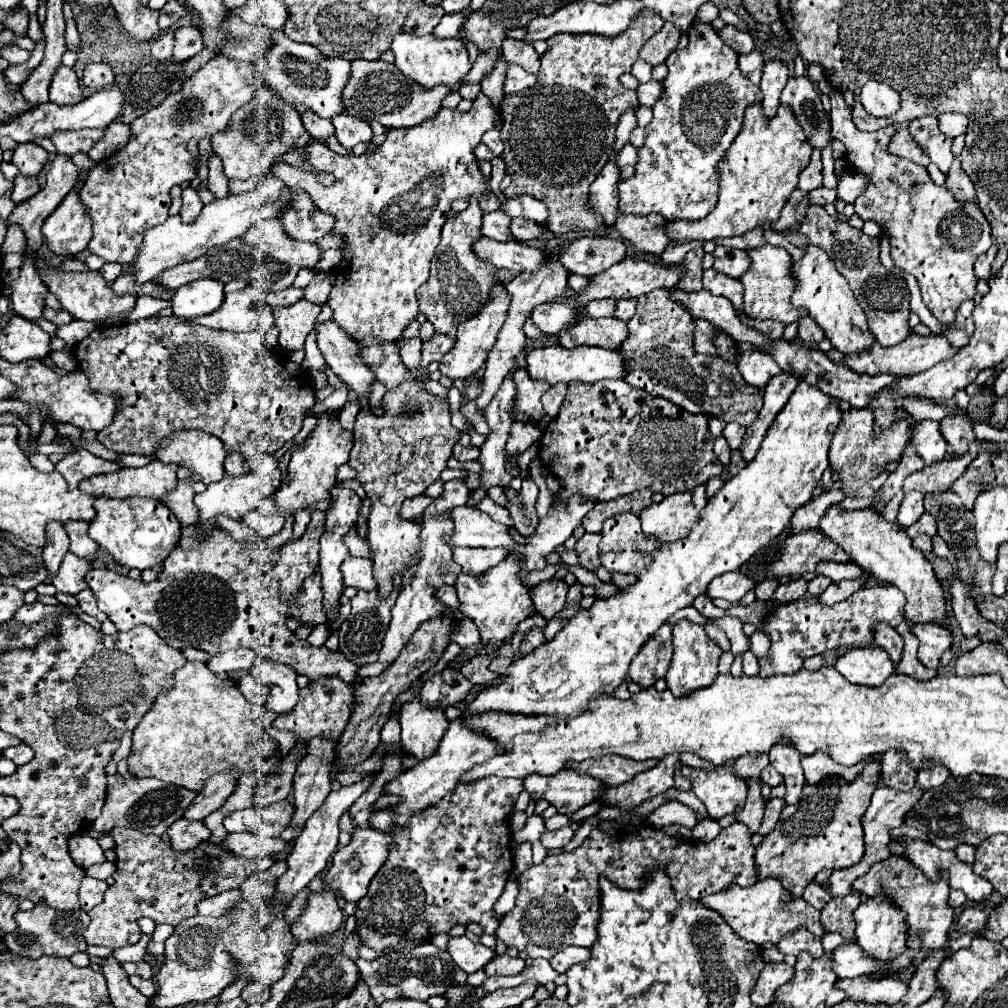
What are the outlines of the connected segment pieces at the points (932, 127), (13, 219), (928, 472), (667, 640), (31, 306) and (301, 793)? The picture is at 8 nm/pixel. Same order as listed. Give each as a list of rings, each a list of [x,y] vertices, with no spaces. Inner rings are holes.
[[[931,115],[919,117],[919,119],[909,123],[909,133],[917,141],[917,145],[921,145],[921,149],[929,155],[929,159],[947,175],[949,167],[955,159],[955,155],[951,153],[951,141],[953,139],[945,137],[939,131],[937,119]]]
[[[55,155],[47,171],[43,189],[33,197],[29,197],[27,201],[23,201],[21,205],[17,205],[9,215],[7,221],[9,225],[19,223],[23,227],[27,237],[27,251],[37,251],[41,247],[43,243],[41,225],[55,211],[55,207],[65,199],[65,195],[73,189],[77,175],[79,169],[69,155]]]
[[[973,441],[973,445],[969,447],[969,451],[965,455],[955,457],[955,459],[945,459],[945,461],[939,461],[931,467],[923,467],[921,471],[911,473],[903,483],[903,493],[909,493],[909,491],[921,491],[921,493],[947,491],[949,485],[953,485],[953,481],[957,481],[961,477],[961,473],[965,473],[967,465],[977,457],[977,453],[981,449],[983,449],[981,441]]]
[[[665,623],[661,629],[641,647],[641,653],[631,661],[629,675],[641,687],[653,685],[657,679],[665,677],[671,663],[671,625]]]
[[[23,253],[21,277],[15,281],[7,276],[3,282],[11,287],[11,305],[17,315],[29,321],[35,321],[41,317],[45,307],[47,287],[35,271],[35,261],[27,253]]]
[[[315,737],[309,741],[305,757],[297,763],[297,773],[293,777],[293,799],[295,815],[291,825],[303,829],[305,821],[323,805],[331,783],[331,763],[335,761],[335,741],[325,741]]]

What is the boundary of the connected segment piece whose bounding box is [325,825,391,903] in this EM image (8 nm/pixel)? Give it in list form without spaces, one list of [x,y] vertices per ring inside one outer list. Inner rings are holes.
[[[371,825],[369,827],[355,827],[351,833],[351,843],[347,847],[335,851],[331,867],[327,869],[327,875],[325,875],[325,885],[329,889],[333,889],[335,893],[339,893],[345,901],[357,903],[367,893],[369,881],[373,879],[373,875],[385,863],[389,841],[391,841],[389,833],[381,833],[379,829],[373,829]]]

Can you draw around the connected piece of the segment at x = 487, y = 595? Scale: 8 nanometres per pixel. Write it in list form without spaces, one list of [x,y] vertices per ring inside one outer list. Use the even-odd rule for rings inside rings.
[[[509,555],[501,565],[489,569],[483,575],[465,575],[461,573],[457,577],[455,589],[457,589],[457,597],[459,597],[459,609],[473,619],[473,623],[477,623],[479,633],[481,633],[481,641],[473,647],[463,647],[459,657],[463,659],[461,665],[465,665],[467,661],[471,661],[473,657],[477,657],[481,653],[481,649],[485,649],[491,641],[501,643],[503,639],[507,639],[511,633],[517,631],[519,621],[523,621],[525,617],[531,615],[533,611],[533,601],[529,597],[529,589],[519,581],[519,557],[517,555]]]

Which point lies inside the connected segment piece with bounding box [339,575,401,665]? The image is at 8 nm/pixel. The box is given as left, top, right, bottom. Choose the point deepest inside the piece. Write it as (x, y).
(360, 635)

